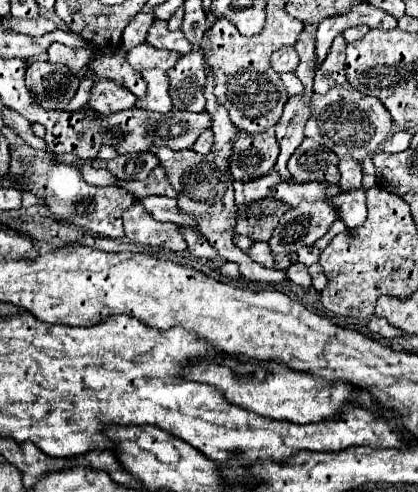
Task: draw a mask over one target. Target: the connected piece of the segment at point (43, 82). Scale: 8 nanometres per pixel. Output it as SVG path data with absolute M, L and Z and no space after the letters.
M47 61L27 65L25 83L45 109L65 109L79 87L79 79L69 67Z

